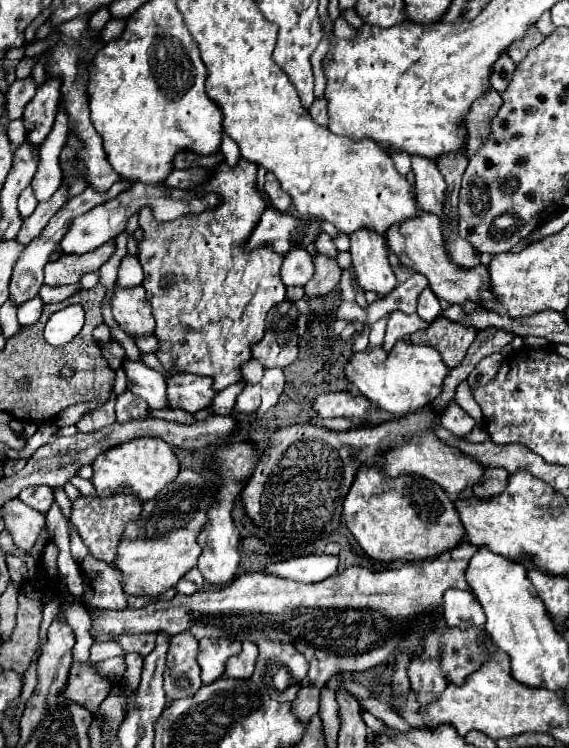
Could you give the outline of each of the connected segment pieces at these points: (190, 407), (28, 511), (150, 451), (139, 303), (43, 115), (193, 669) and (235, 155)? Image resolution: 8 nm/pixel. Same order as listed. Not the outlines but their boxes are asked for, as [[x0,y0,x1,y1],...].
[[168,373,216,413],[4,499,46,553],[92,437,180,501],[112,285,156,339],[24,77,60,145],[164,633,200,699],[220,132,240,165]]

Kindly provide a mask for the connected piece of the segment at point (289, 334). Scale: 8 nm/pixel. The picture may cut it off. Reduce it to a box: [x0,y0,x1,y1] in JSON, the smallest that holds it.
[252,301,298,367]

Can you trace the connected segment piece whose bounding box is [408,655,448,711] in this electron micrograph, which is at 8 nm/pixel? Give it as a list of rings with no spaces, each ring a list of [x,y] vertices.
[[[416,655],[408,669],[408,677],[410,677],[412,691],[416,693],[416,699],[422,705],[422,711],[432,701],[436,701],[436,697],[448,687],[440,665],[436,661],[420,661]]]

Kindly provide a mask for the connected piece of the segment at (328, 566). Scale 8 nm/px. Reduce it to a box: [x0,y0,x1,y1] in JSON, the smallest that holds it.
[264,555,338,583]

